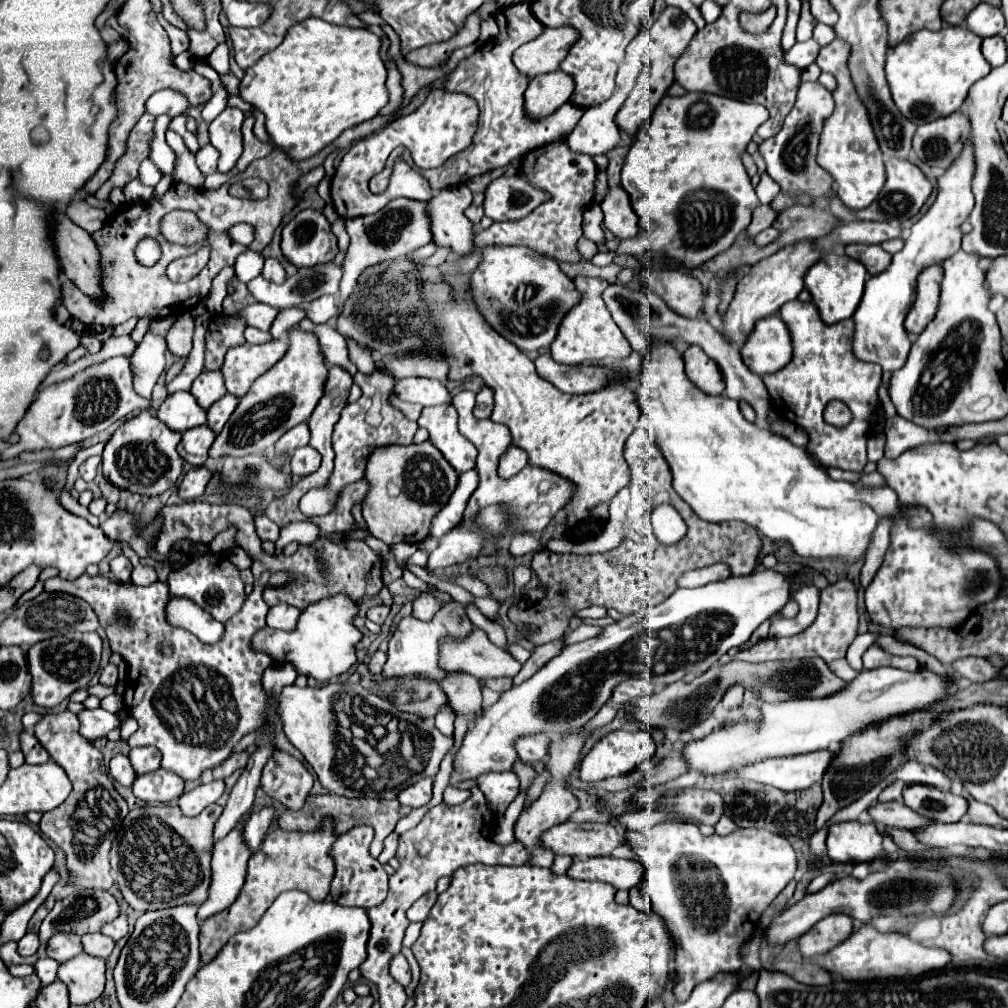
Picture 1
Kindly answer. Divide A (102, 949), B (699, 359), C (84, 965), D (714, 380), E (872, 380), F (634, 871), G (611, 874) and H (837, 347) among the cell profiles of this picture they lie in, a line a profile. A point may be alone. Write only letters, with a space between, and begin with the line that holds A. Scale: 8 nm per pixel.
A
B D
C
E H
F G

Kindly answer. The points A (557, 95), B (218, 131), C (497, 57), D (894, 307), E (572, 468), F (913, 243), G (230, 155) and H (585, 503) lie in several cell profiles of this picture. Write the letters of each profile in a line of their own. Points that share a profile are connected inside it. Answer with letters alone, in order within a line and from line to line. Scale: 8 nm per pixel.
A
B G
C
D F
E H

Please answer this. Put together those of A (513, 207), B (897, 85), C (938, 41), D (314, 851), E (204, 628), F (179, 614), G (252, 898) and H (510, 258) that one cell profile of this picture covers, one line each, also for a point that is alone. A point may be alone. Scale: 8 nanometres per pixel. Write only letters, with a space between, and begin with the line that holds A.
A
B C
D G
E F
H

